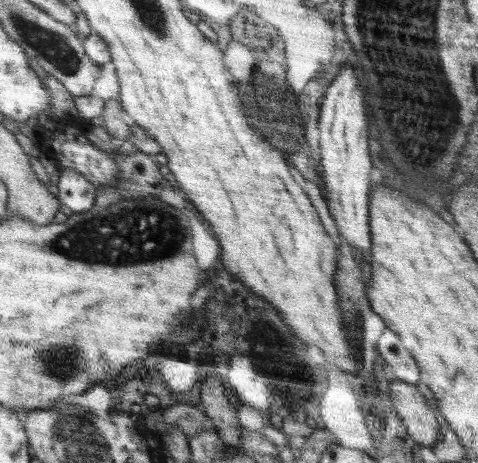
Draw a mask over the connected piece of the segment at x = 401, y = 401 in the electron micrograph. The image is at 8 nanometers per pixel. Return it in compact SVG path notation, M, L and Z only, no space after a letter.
M392 376L389 382L390 398L398 416L409 434L419 445L432 447L440 438L436 412L428 407L426 397L413 384L402 382Z

